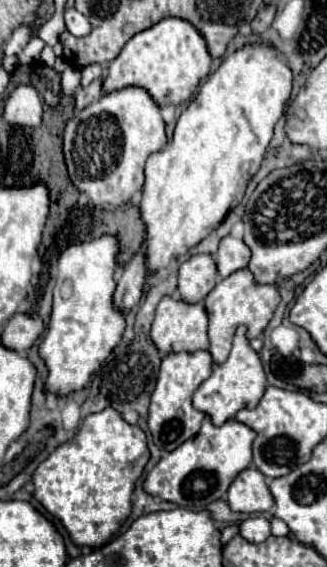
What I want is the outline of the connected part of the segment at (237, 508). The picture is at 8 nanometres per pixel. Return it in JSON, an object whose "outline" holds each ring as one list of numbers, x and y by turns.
{"outline":[[253,466,245,468,227,490,227,504,233,512,267,512,273,506,273,496,265,484,265,476]]}

